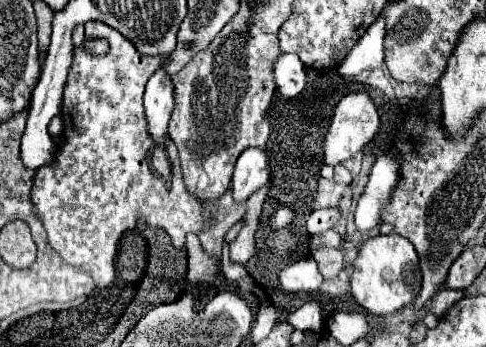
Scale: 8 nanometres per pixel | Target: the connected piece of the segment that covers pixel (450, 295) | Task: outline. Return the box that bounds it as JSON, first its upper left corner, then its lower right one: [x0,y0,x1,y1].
[432,288,466,318]

